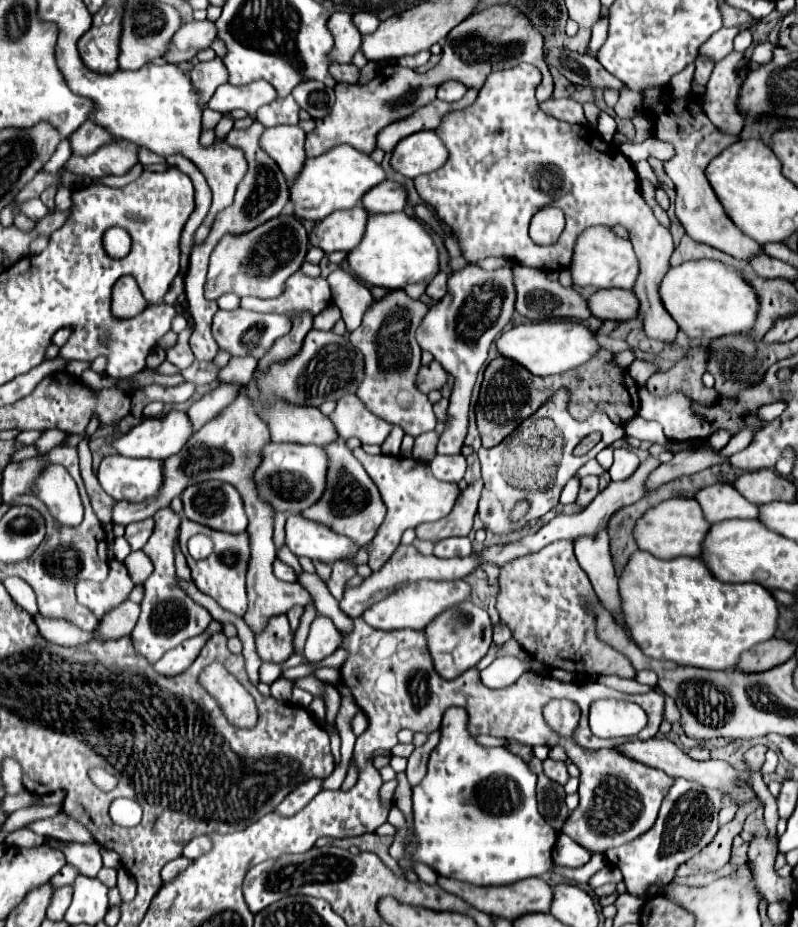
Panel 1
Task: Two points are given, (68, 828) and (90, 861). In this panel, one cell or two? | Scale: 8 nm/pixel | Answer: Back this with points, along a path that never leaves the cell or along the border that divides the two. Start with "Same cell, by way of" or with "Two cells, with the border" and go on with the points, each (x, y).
Two cells, with the border (46, 840), (55, 839), (63, 842), (78, 842), (84, 845), (92, 845), (92, 843), (96, 844)

